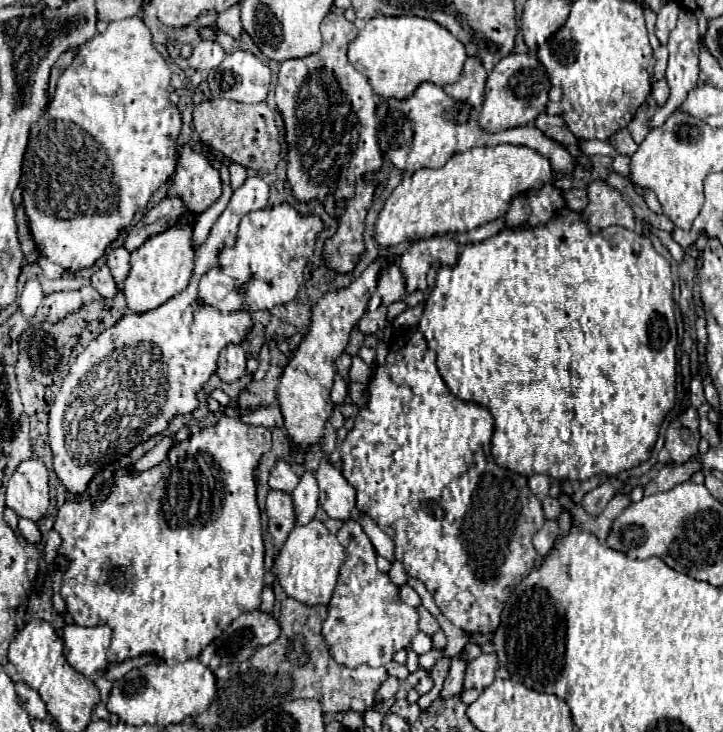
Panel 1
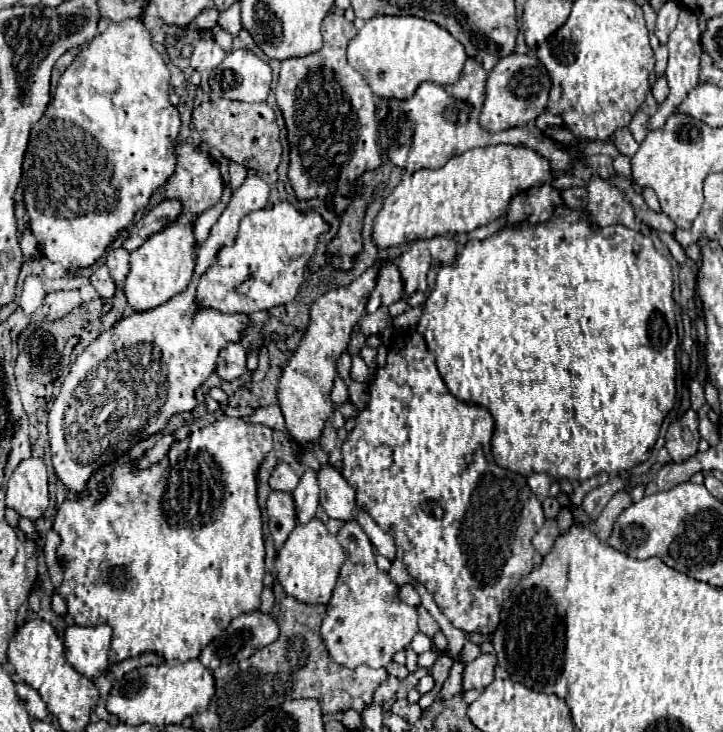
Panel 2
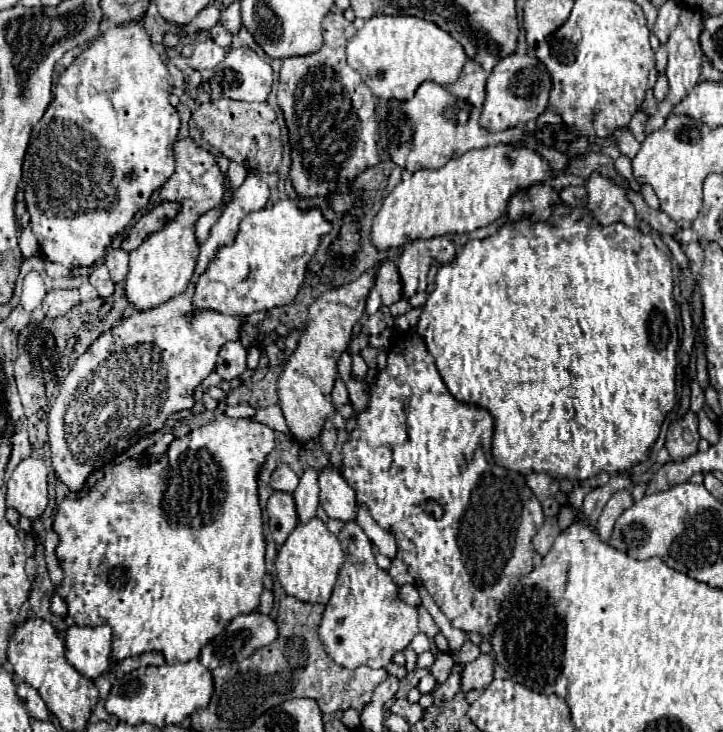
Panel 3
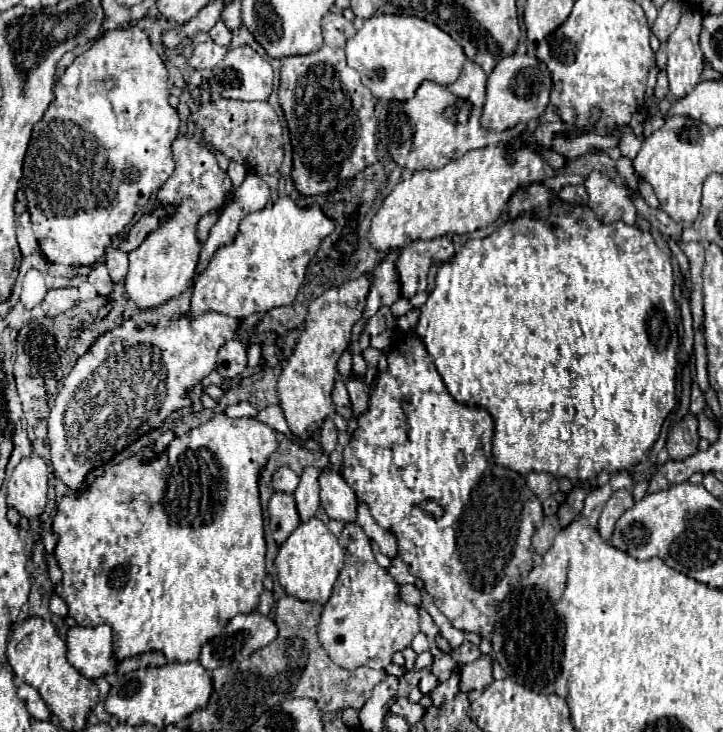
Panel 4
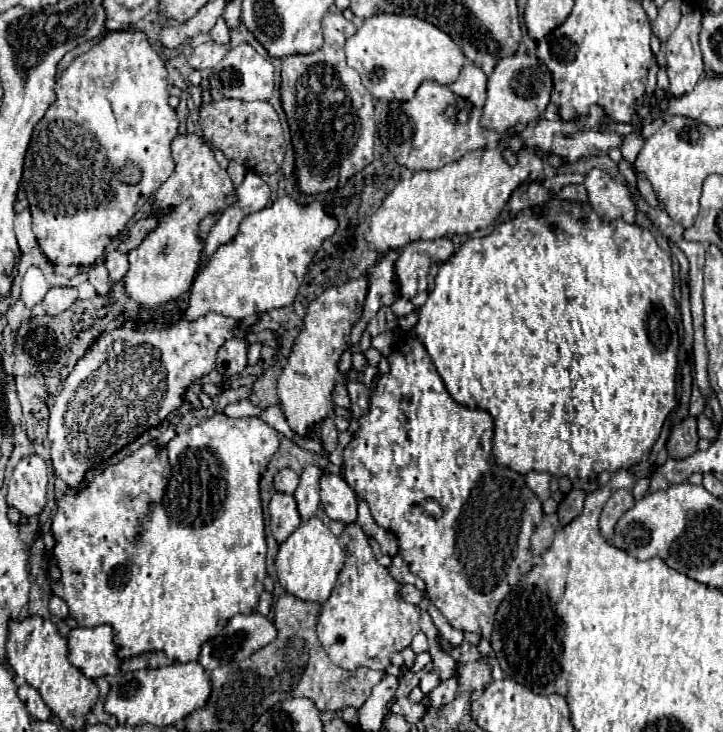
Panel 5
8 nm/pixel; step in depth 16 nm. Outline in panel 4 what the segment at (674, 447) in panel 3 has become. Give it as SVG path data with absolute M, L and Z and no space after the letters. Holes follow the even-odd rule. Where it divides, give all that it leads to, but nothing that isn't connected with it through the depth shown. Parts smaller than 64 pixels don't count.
M692 414L670 426L666 450L672 460L684 460L698 450L700 436L696 428L698 428L698 420Z

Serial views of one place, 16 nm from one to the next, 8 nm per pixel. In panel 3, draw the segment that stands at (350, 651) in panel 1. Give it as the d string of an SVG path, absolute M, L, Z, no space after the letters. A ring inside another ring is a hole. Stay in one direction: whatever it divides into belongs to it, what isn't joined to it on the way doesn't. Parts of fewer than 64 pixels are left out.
M354 520L344 524L338 540L340 544L346 544L346 562L336 580L332 598L326 604L320 624L320 640L324 642L328 656L344 668L354 670L362 664L384 668L392 662L392 656L410 646L412 638L420 632L418 610L400 600L398 586L388 572L378 568L372 542Z

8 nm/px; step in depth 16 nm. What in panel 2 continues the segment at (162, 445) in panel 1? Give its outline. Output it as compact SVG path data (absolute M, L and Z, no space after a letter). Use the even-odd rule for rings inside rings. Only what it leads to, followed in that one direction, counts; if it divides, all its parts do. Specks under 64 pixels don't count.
M162 436L162 438L156 442L156 446L154 446L152 450L148 450L148 452L136 462L136 468L138 468L138 470L144 470L144 468L150 468L150 466L158 464L158 462L168 454L172 442L174 442L174 436Z

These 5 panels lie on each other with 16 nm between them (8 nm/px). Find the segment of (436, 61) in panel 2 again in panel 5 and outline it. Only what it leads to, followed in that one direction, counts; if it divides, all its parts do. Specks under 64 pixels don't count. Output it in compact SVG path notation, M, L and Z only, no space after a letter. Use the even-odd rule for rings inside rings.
M374 14L366 18L362 28L346 40L346 58L348 66L360 74L362 84L374 98L398 102L410 100L424 80L452 84L466 62L462 48L446 32L416 16L396 14Z

